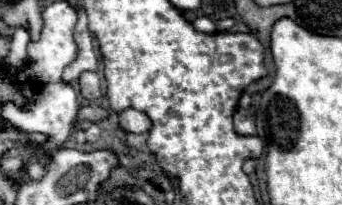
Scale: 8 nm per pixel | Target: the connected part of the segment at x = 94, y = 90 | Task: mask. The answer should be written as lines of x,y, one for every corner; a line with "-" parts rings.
83,72
79,77
79,87
81,87
81,95
87,99
87,101
97,101
101,99
101,87
100,80
95,72

